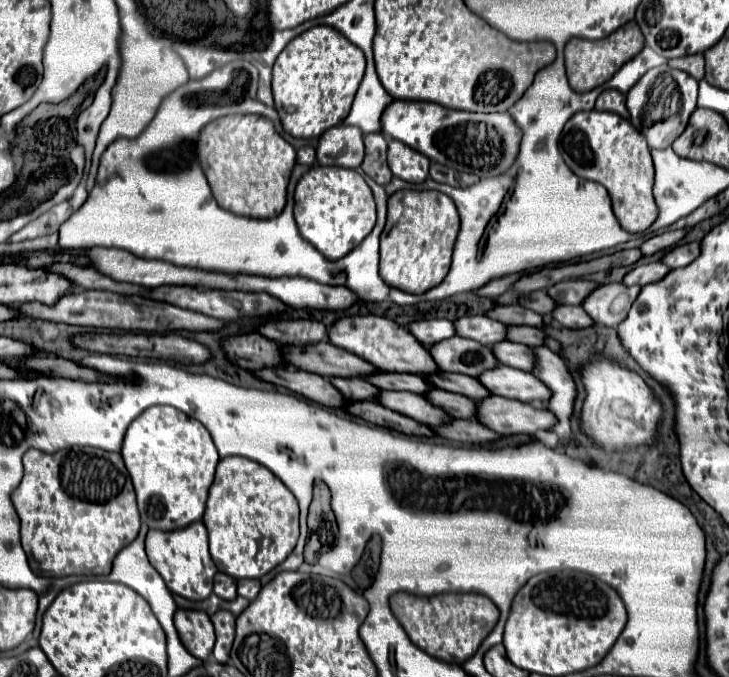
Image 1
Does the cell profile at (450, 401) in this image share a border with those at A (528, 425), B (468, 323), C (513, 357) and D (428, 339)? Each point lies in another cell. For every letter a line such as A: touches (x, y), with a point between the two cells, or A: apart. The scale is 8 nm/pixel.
A: touches (474, 410)
B: apart
C: apart
D: apart

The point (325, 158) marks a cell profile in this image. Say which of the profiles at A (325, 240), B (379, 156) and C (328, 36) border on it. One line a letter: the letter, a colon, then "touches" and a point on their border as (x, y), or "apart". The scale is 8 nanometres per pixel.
A: touches (335, 165)
B: touches (364, 150)
C: touches (326, 130)

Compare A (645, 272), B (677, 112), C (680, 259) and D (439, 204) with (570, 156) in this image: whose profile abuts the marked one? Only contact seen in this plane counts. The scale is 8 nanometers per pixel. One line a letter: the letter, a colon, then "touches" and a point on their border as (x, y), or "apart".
A: apart
B: touches (640, 132)
C: apart
D: apart

